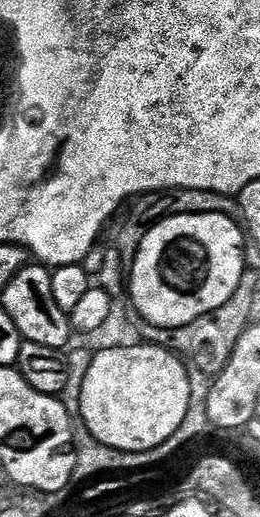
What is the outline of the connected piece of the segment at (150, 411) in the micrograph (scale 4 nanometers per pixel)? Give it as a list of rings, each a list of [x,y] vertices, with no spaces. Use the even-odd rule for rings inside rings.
[[[143,341],[137,347],[129,347],[128,349],[104,349],[103,351],[93,352],[94,360],[88,368],[87,376],[84,377],[83,392],[80,393],[79,409],[82,411],[82,417],[90,430],[92,437],[104,446],[111,447],[114,450],[120,451],[146,451],[154,450],[164,441],[168,441],[173,434],[177,433],[182,423],[186,419],[186,414],[189,409],[189,377],[186,372],[186,364],[177,354],[166,350],[165,347],[151,345],[149,342]]]

